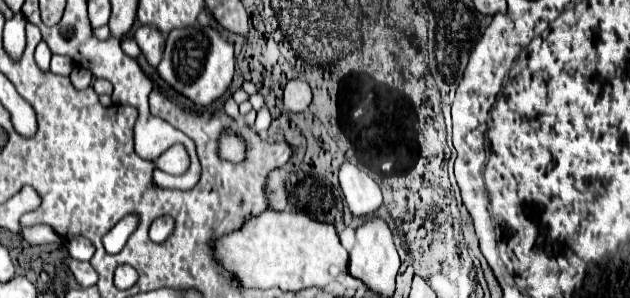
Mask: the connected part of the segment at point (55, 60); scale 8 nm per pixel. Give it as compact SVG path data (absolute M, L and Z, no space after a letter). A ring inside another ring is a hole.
M52 56L50 70L52 70L54 74L64 74L64 76L68 76L70 70L72 70L72 60L66 58L66 56Z

